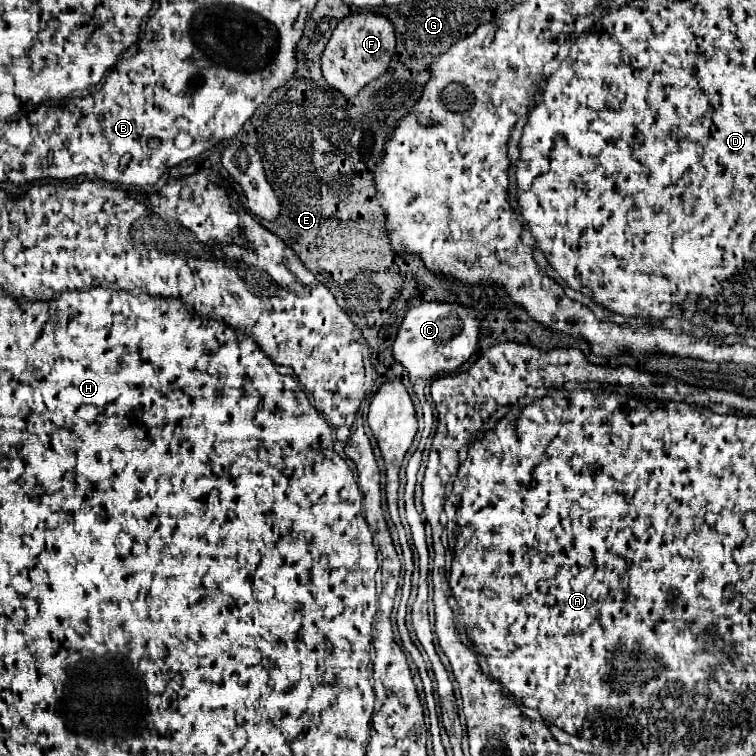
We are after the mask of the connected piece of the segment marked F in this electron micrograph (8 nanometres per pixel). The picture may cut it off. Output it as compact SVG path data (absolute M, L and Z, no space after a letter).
M370 11L352 13L336 25L322 53L322 75L332 89L340 91L346 99L354 99L360 89L386 73L390 57L394 55L394 45L394 27L386 17Z

